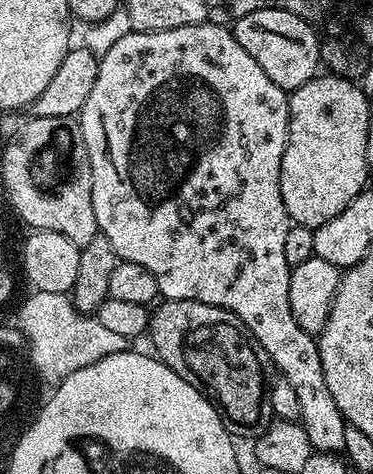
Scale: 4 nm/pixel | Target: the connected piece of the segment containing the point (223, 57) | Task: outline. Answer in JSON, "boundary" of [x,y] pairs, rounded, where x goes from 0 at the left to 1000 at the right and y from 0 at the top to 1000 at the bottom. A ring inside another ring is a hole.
{"boundary":[[[552,44],[534,53],[480,53],[480,61],[437,61],[434,65],[359,65],[349,63],[330,78],[319,78],[319,86],[308,86],[308,95],[298,95],[298,103],[287,103],[287,112],[268,118],[265,124],[265,162],[255,162],[255,179],[244,188],[244,198],[233,203],[233,213],[223,222],[223,230],[212,236],[212,257],[217,278],[223,281],[223,297],[233,306],[233,331],[244,340],[244,432],[255,441],[255,466],[268,494],[287,500],[287,508],[298,508],[298,525],[308,525],[316,549],[330,555],[359,555],[362,559],[383,559],[383,568],[394,568],[394,576],[405,576],[405,584],[416,584],[416,601],[434,633],[448,631],[509,631],[512,635],[534,635],[552,639],[568,648],[584,648],[601,656],[614,656],[630,669],[641,669],[641,677],[651,677],[651,686],[662,686],[668,700],[694,719],[694,728],[705,728],[705,736],[716,745],[724,768],[735,776],[743,774],[751,797],[769,804],[769,812],[780,812],[780,821],[791,821],[791,838],[802,846],[804,897],[823,914],[823,924],[842,954],[877,951],[885,956],[922,954],[920,914],[928,905],[925,882],[920,871],[909,871],[909,854],[898,854],[898,846],[887,838],[885,823],[877,821],[877,802],[866,795],[866,762],[855,762],[855,736],[850,734],[850,717],[834,705],[823,703],[823,694],[812,694],[796,677],[791,665],[780,660],[780,639],[775,635],[775,576],[780,565],[769,559],[769,542],[759,527],[759,515],[769,508],[769,492],[780,477],[780,464],[769,441],[759,432],[759,407],[753,405],[753,342],[759,340],[759,323],[769,306],[769,281],[775,278],[775,200],[759,188],[748,188],[748,179],[737,179],[737,171],[727,171],[727,162],[716,162],[716,154],[705,154],[705,146],[694,146],[694,137],[684,129],[684,120],[673,120],[673,112],[662,112],[662,103],[651,103],[651,95],[641,95],[641,86],[630,86],[622,63],[611,55],[590,57],[574,44]]]}

